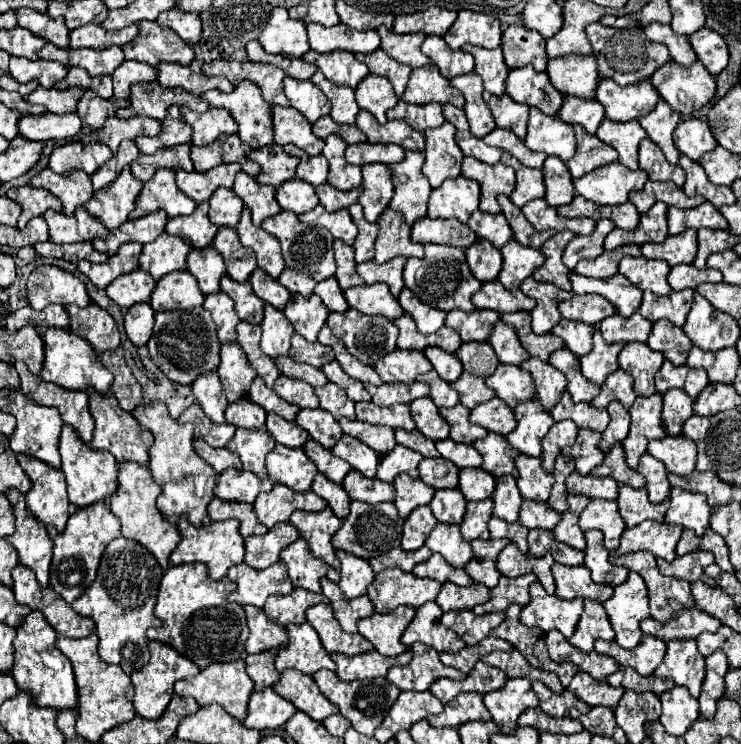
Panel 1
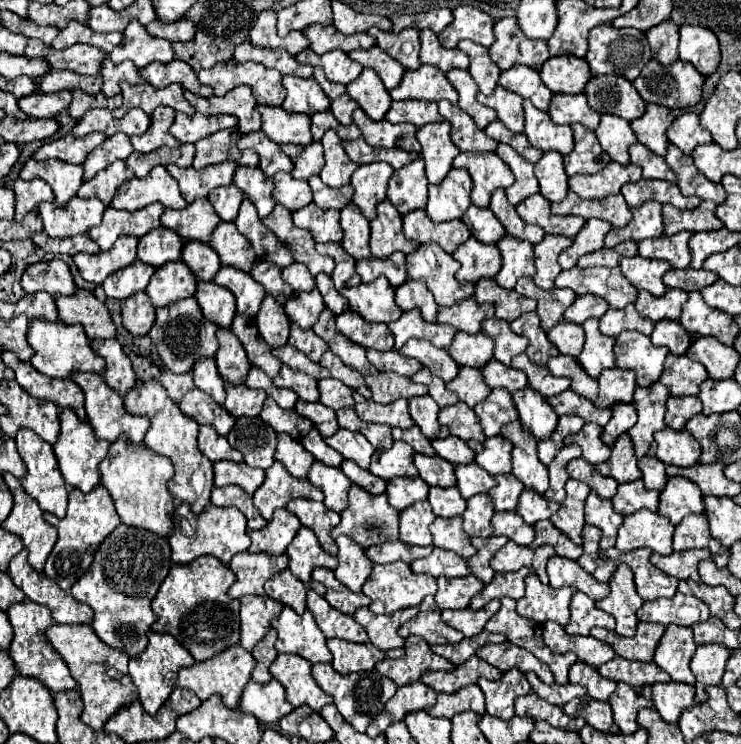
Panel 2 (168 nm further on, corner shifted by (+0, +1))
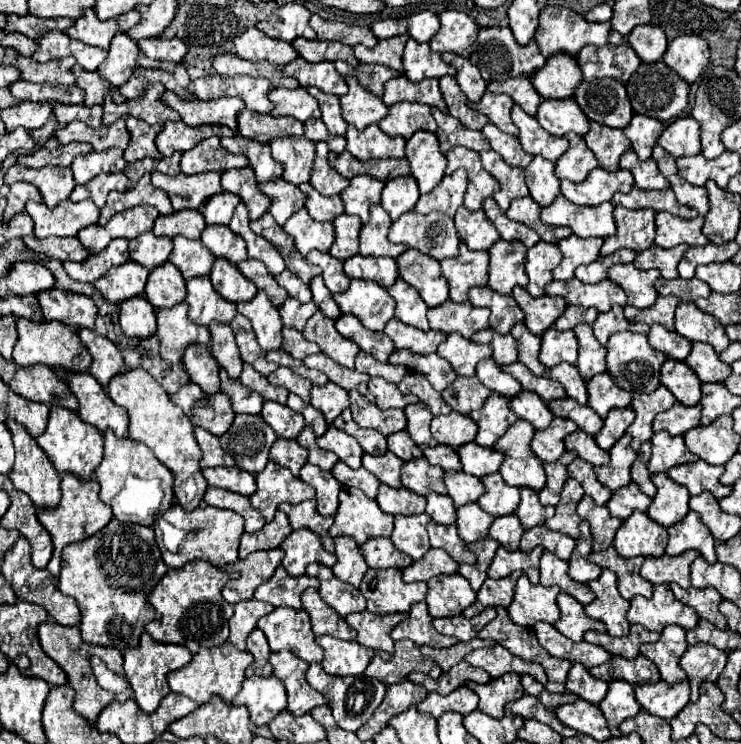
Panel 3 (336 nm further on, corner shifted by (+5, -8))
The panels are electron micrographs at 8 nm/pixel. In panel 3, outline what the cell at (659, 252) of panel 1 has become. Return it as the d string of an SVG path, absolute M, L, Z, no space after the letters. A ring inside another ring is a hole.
M679 244L675 248L669 248L669 250L659 248L659 246L651 246L651 248L643 250L643 252L637 252L633 264L639 270L657 268L663 278L677 278L679 276L677 274L677 264L683 258L683 254L685 254L687 248L689 246L683 246L683 244Z

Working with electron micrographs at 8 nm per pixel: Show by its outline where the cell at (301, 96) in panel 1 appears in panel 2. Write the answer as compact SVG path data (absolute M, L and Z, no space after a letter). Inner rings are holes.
M284 77L282 85L286 89L286 99L282 103L286 111L314 115L318 111L330 109L330 99L324 95L324 91L318 87L318 83L312 77L310 79Z

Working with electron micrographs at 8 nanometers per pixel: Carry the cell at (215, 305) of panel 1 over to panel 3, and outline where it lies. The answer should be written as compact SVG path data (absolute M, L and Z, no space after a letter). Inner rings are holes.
M209 276L187 280L185 300L189 304L189 318L195 324L209 326L213 320L227 324L237 316L237 306L229 300L223 300L223 296L215 292Z

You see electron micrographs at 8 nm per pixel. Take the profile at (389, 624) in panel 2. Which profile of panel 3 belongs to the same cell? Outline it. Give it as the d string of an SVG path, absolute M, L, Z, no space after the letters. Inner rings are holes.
M357 612L345 616L347 624L357 630L357 642L369 648L381 648L385 652L393 652L393 638L391 630L407 618L405 612L399 612L399 616L375 616L371 612Z

